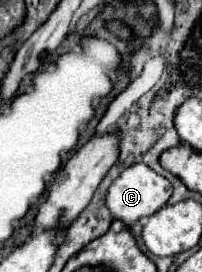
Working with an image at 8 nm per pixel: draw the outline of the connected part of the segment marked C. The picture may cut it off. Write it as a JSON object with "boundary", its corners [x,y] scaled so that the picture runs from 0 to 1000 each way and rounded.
{"boundary":[[[683,599],[683,607],[624,614],[594,636],[594,651],[554,665],[554,680],[535,688],[535,710],[525,710],[525,761],[545,768],[564,805],[594,805],[624,827],[653,827],[673,813],[772,783],[832,739],[842,717],[851,717],[842,665],[812,658],[802,643],[782,643],[772,629],[752,629],[743,614],[723,614],[713,599]]]}

